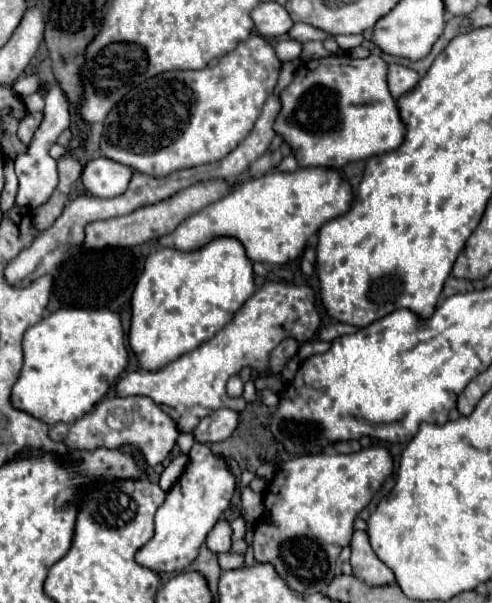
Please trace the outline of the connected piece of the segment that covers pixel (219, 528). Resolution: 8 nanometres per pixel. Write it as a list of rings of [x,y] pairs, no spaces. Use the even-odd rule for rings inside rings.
[[[220,519],[214,525],[210,535],[206,537],[206,547],[216,555],[232,551],[232,527],[230,527],[230,523],[226,519]]]

